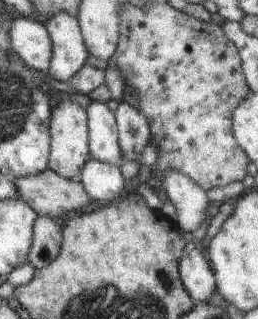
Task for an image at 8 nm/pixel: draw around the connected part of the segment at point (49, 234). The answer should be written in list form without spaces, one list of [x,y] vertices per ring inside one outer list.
[[[38,215],[33,229],[28,263],[35,270],[49,266],[57,259],[62,243],[62,225],[53,217]]]

